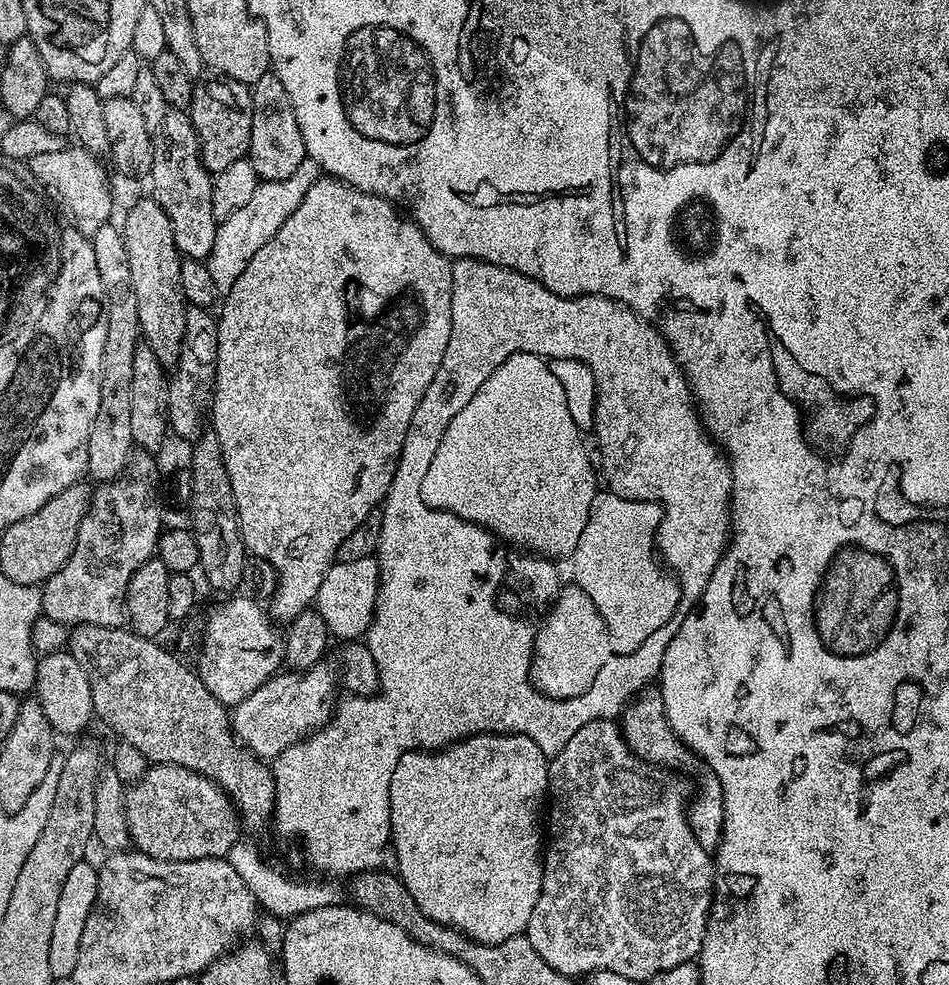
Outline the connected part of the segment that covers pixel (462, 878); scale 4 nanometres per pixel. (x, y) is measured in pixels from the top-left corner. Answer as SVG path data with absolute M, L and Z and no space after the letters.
M482 732L479 736L468 736L464 740L457 740L447 748L407 752L402 754L402 758L398 758L398 766L394 766L394 774L390 774L388 783L388 809L392 827L390 848L391 851L396 851L395 871L406 886L406 890L410 890L410 898L418 902L418 910L422 910L426 918L434 918L434 922L442 922L446 926L456 928L471 940L483 944L506 942L506 938L519 936L527 929L530 914L534 914L534 906L538 902L544 873L542 813L545 811L548 796L549 763L550 758L542 754L542 746L538 746L534 738L513 732Z

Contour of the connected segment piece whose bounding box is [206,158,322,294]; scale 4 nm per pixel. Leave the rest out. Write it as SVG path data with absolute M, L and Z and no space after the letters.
M304 159L298 165L298 170L294 174L288 175L281 180L261 180L260 185L254 190L253 196L244 203L235 214L230 214L230 218L219 221L214 234L214 250L210 250L206 265L211 277L214 280L214 286L217 293L227 294L230 286L238 282L238 274L250 266L250 258L278 234L282 222L302 206L302 198L306 198L310 186L319 180L322 173L318 162L310 159Z

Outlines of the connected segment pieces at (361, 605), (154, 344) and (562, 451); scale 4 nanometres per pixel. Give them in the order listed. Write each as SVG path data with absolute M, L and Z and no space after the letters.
M375 555L358 558L358 562L337 562L322 578L314 609L326 622L329 633L340 642L359 641L372 625L372 615L376 612L376 599L380 593L380 564Z
M145 198L125 214L122 231L130 258L130 282L134 282L134 298L138 298L143 343L154 350L164 369L175 369L186 334L186 310L190 305L182 290L182 257L174 242L170 218L166 218L166 210L162 210L156 200Z
M515 352L510 354L510 358L506 358L506 362L502 362L502 366L498 366L498 370L494 370L494 374L490 374L490 378L486 378L486 382L482 382L474 398L470 398L470 402L466 402L462 410L454 414L450 426L446 426L446 434L442 434L442 442L438 442L438 450L434 453L430 467L426 469L426 478L422 478L422 498L431 508L454 514L473 526L476 526L479 520L492 520L492 524L500 520L500 524L512 524L512 520L504 520L504 516L508 516L508 512L520 512L520 508L516 508L516 504L520 504L520 500L516 500L516 496L520 496L520 476L532 476L532 484L536 484L536 496L540 496L540 504L548 508L548 516L552 516L556 508L568 508L568 512L572 512L572 520L580 520L580 516L588 516L592 499L598 491L598 472L597 469L596 472L592 469L592 460L588 457L588 452L584 449L584 440L580 436L583 436L582 429L571 417L566 393L562 390L562 383L554 376L549 361L545 357L535 356L532 352Z

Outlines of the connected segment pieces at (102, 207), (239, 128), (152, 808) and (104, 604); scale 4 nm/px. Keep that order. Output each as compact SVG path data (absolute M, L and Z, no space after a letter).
M66 146L51 154L37 154L35 158L26 161L26 167L34 174L36 183L55 201L59 211L73 226L89 238L96 233L98 226L113 219L112 188L108 185L109 169L104 169L100 164L103 164L101 157L93 156L79 146Z
M205 74L195 81L194 94L186 111L196 131L200 157L209 172L221 172L226 166L247 157L252 133L252 90L249 85L229 76Z
M177 764L151 765L142 778L125 793L124 813L133 847L160 861L197 861L198 858L208 857L223 859L239 843L239 834L242 833L236 808L225 792L212 780Z
M143 450L137 451L135 455L128 461L128 467L120 473L119 476L106 480L95 485L92 493L92 501L88 504L86 514L82 518L82 526L78 526L78 538L74 542L74 550L70 554L70 558L66 558L66 562L62 566L62 570L58 570L58 574L54 574L49 580L44 581L40 588L40 610L43 615L53 619L54 622L62 623L67 626L75 626L77 624L89 624L90 626L106 626L107 628L118 628L125 623L126 609L124 607L124 594L128 590L130 578L134 578L134 574L139 570L147 560L156 556L156 543L160 541L162 531L162 523L160 524L160 468L156 465L157 457Z

